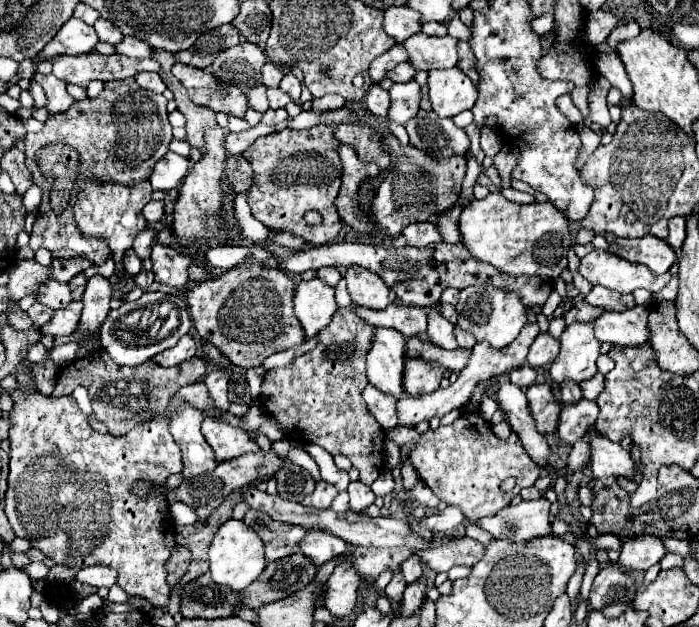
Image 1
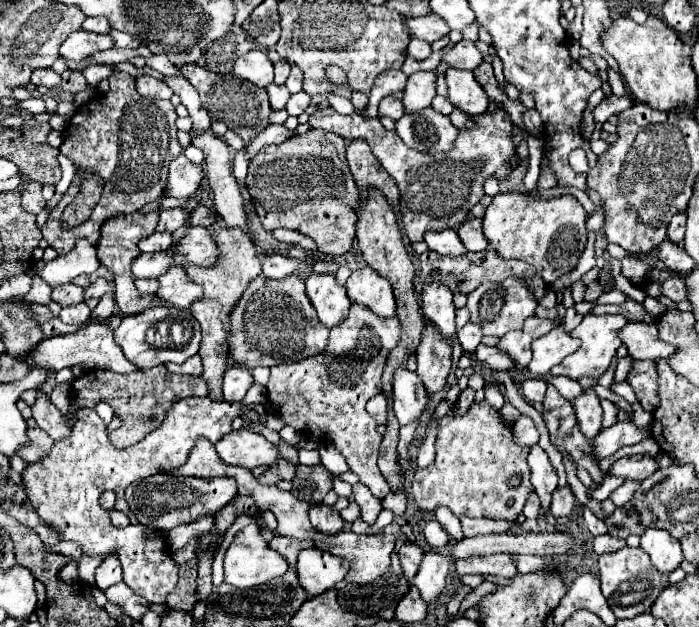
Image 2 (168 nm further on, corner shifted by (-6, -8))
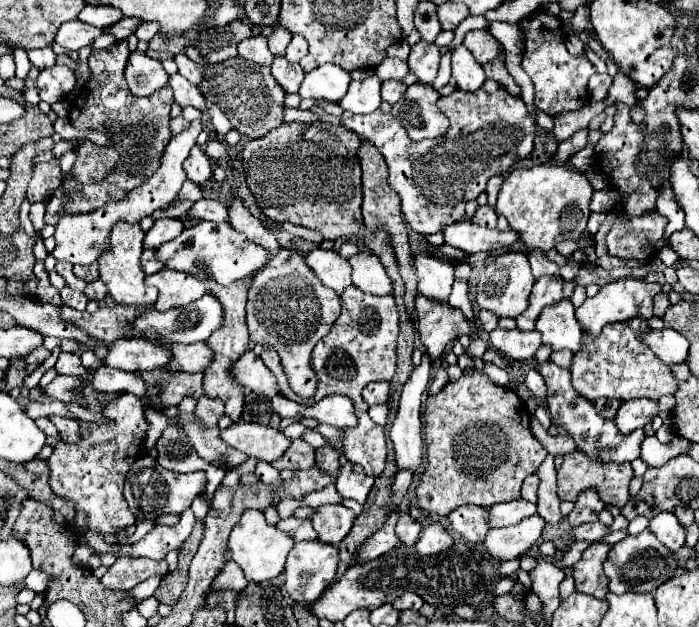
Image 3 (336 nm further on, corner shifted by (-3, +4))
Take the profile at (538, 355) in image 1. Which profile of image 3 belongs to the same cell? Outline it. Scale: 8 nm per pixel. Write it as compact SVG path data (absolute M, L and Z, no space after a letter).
M563 298L559 304L549 306L537 318L535 330L541 334L541 342L551 346L551 350L571 350L581 352L581 324L575 318L575 308L569 298Z

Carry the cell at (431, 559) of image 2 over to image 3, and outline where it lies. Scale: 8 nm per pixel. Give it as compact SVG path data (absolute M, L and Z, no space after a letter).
M431 524L423 528L421 538L415 544L415 550L421 556L433 556L433 554L449 550L451 544L453 544L453 538L445 532L445 528L441 524Z

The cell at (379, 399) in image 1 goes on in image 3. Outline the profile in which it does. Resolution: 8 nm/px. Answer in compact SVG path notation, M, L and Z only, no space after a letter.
M371 382L363 388L363 400L373 406L373 404L385 404L389 396L389 382Z

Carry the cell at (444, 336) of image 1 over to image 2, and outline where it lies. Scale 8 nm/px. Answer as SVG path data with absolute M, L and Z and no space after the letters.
M432 282L422 288L420 298L422 298L422 314L432 324L436 324L446 338L452 338L456 330L456 320L454 320L454 302L450 288L440 282Z

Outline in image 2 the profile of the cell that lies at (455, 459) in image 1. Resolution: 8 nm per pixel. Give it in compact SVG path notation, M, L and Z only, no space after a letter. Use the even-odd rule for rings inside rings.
M486 400L474 402L464 416L444 416L438 428L436 460L432 466L416 470L412 480L416 508L434 512L438 506L446 506L456 516L516 520L532 492L530 468L526 464L528 452L530 446L514 442L512 428ZM512 474L524 476L520 488L508 488L506 480ZM508 500L514 500L514 504L508 506Z

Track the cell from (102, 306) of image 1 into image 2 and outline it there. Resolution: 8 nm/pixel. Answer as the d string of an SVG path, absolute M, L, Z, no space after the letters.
M90 318L90 324L86 328L82 328L76 334L68 334L68 336L54 336L54 338L44 338L38 346L34 346L32 352L28 352L22 360L32 366L32 368L52 368L52 370L62 370L68 368L72 364L84 362L90 370L112 370L118 374L132 374L138 368L124 358L122 348L114 342L112 338L112 330L108 326L98 326L100 320Z

